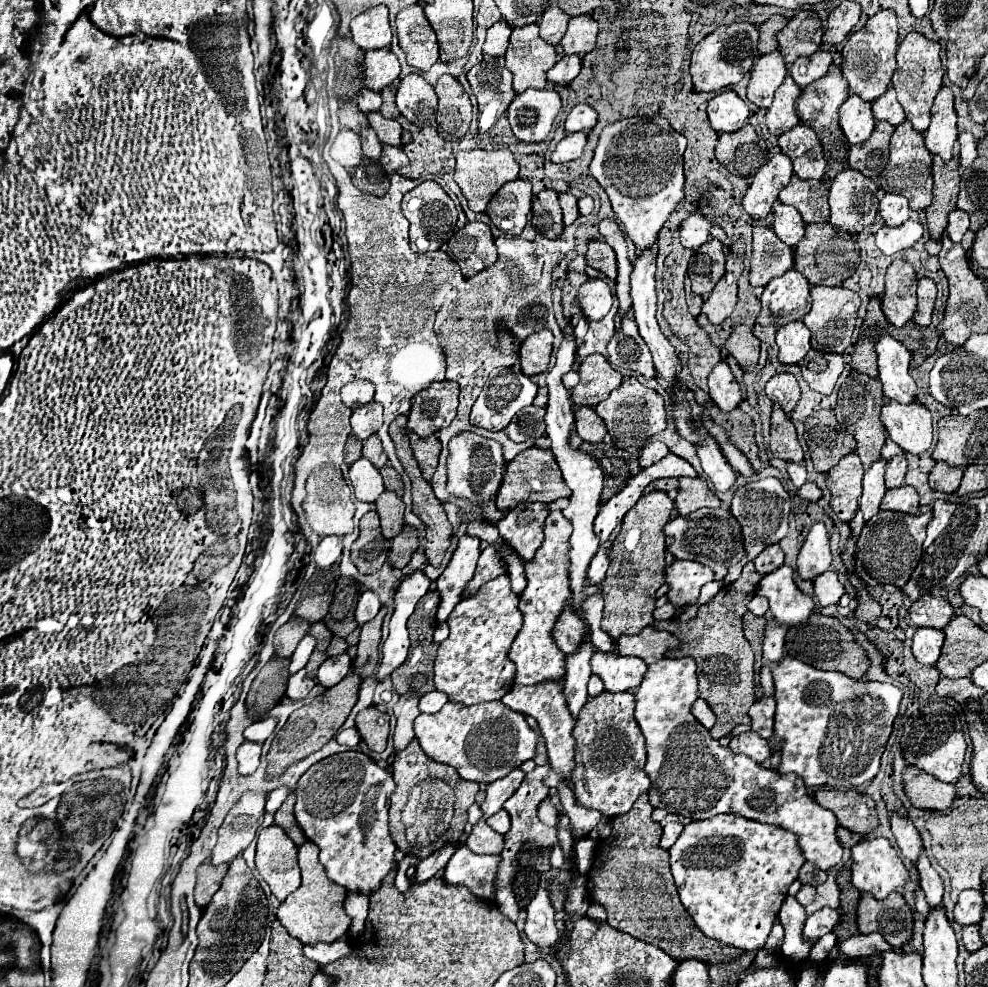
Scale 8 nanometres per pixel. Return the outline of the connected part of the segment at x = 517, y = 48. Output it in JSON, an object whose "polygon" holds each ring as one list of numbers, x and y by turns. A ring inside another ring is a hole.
{"polygon":[[537,24,513,28,505,66,513,72,513,90,517,94,527,88,545,88,545,74,555,62,555,48,539,38]]}

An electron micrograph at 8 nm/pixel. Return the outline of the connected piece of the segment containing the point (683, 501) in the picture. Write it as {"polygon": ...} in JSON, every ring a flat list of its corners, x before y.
{"polygon":[[679,478,679,494,675,498,675,506,679,514,687,516,703,506,719,508,719,504,721,504,719,498,715,496,715,492,709,490,703,478]]}

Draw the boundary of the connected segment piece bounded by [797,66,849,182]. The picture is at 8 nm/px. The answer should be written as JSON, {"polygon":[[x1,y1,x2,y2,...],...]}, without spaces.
{"polygon":[[831,66,829,72,823,78,805,86,801,96,797,98,797,114,799,114,801,122,811,126,817,132,817,136,823,144,823,152,825,152,825,158,827,158,827,172,823,176,825,182,831,182,847,166,849,142,847,142,847,138,841,130,841,124,839,124,839,108,847,98,849,98,849,86,847,86,839,66]]}

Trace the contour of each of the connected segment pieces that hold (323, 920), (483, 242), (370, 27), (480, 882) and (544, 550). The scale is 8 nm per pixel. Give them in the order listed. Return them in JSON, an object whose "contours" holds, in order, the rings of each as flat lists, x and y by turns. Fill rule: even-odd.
{"contours":[[[305,842,299,846,299,866,301,866,303,882,301,882,299,890,289,894,281,902,281,906,277,910,277,918,287,928,287,932,293,938,301,940,303,944,335,942,335,940,343,938,349,928,349,918,343,910,347,890,343,890,341,886,337,886,335,882,331,882,327,878,325,868,321,868,321,864,317,860,317,854,319,854,319,850,317,850,317,844,313,844,313,842]],[[467,222,447,242,447,254,461,266,463,276,475,276,497,260,491,228,483,222]],[[375,6,353,18,351,22,353,42,363,50,377,50,391,46,391,28,387,18,387,6]],[[461,844,445,866,443,882,451,886,467,886,477,898,493,900,493,878,499,860,499,856,477,856]],[[559,510,549,512,545,526,543,526,543,534,545,534,545,542,539,546,533,560,521,560,525,578,527,578,527,587,519,602,519,610,524,617,521,632,517,634,509,650,509,658,517,666,515,684,521,684,521,686,535,686,541,682,561,682,561,678,565,676,565,654,559,650,559,646,553,640,553,628,567,600,571,598,571,590,569,590,569,536,571,536,569,518,565,518]]]}

